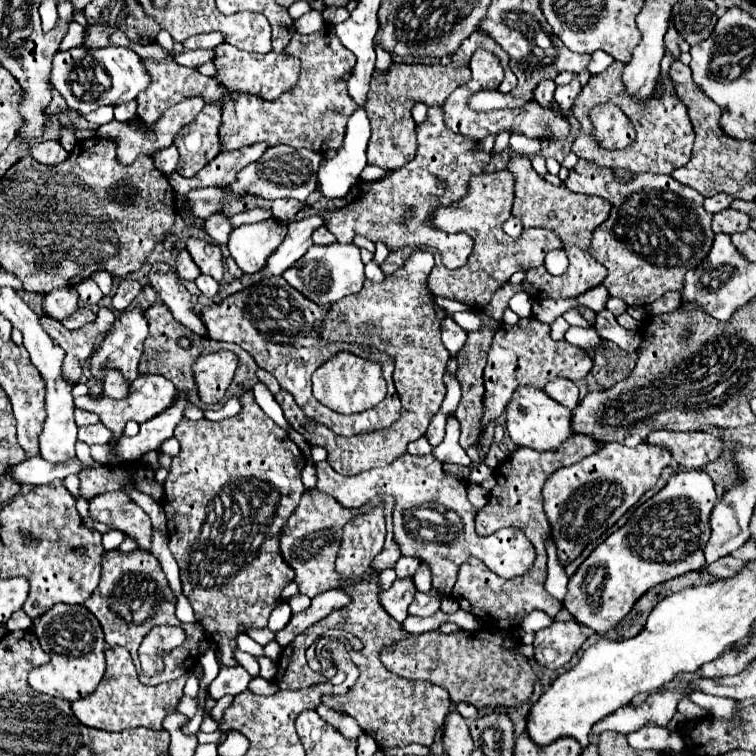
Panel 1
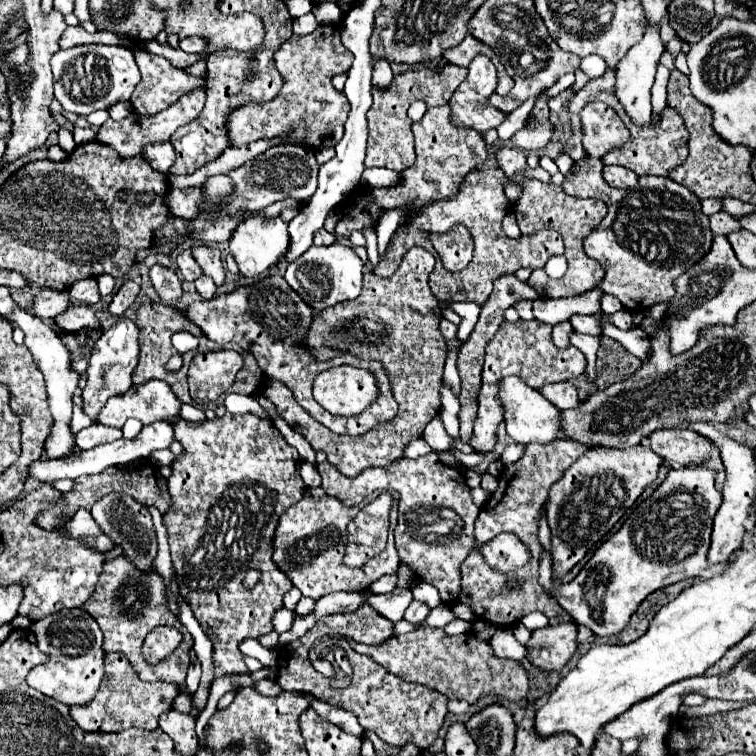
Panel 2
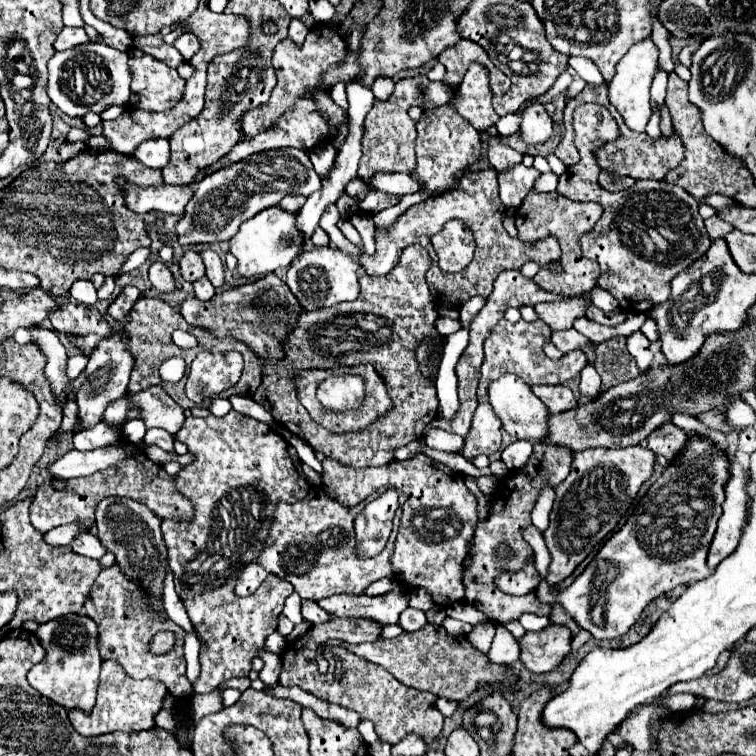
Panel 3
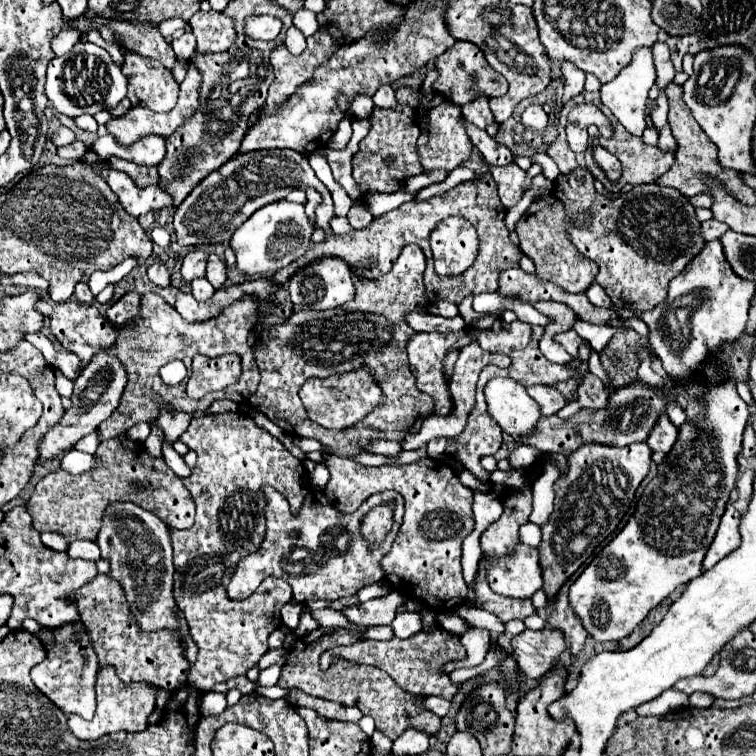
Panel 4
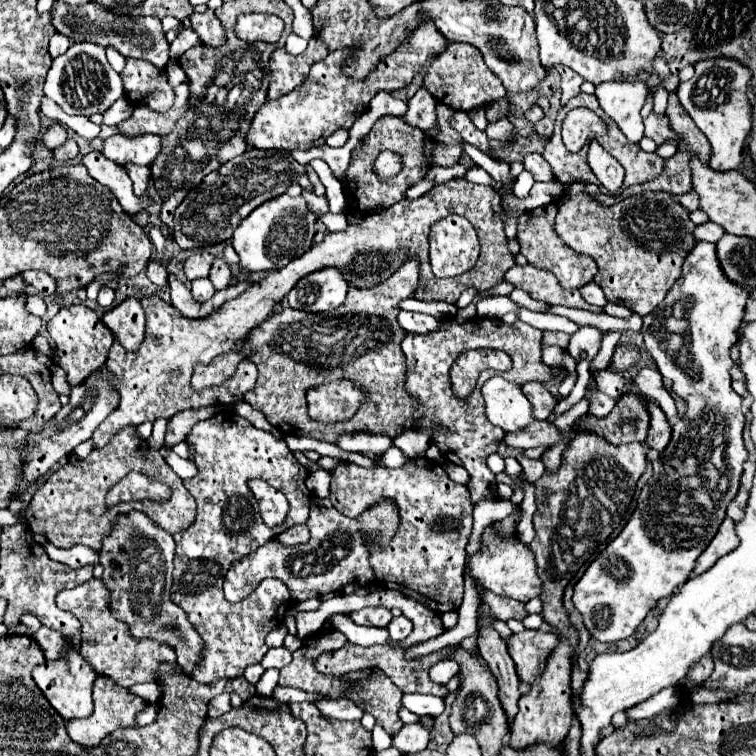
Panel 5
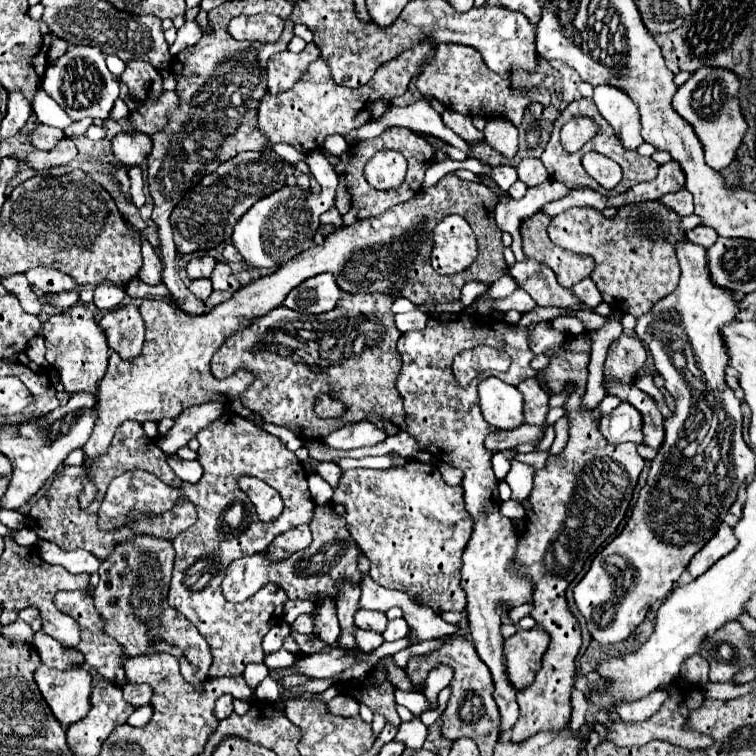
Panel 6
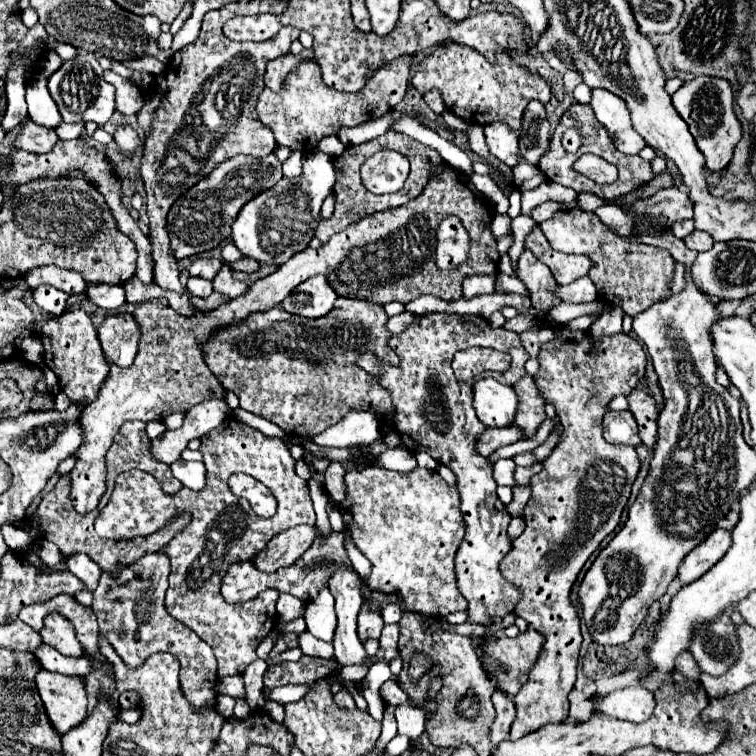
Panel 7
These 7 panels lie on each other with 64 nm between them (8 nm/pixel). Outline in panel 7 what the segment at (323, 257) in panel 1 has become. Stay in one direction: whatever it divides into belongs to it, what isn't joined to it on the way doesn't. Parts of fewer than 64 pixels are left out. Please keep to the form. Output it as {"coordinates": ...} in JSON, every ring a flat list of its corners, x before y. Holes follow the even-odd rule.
{"coordinates":[[314,276,298,284,294,292,280,302,280,308,284,308,290,314,302,316,302,318,322,318,332,310,336,298,338,296,330,288,326,278]]}

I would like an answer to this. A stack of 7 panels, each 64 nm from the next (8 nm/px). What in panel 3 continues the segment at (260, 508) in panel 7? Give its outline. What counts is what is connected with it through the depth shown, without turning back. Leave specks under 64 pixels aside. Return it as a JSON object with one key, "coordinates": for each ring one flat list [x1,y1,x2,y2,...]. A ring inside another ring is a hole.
{"coordinates":[[310,488,306,498,298,500,296,504,282,502,276,506,272,528,268,532,268,540,260,556,248,566,242,568,242,574,236,580,234,594,236,596,250,596,262,584,268,574,276,574,288,580,294,586,294,592,302,600,322,600,332,594,362,594,366,586,372,582,392,576,390,556,394,552,394,540,399,530,402,516,402,506,407,500,406,495,399,490,399,507,394,516,394,530,388,538,386,548,376,554,374,558,360,558,354,548,354,520,364,507,378,498,386,488,378,489,354,508,344,508,338,502,330,500,322,488]]}

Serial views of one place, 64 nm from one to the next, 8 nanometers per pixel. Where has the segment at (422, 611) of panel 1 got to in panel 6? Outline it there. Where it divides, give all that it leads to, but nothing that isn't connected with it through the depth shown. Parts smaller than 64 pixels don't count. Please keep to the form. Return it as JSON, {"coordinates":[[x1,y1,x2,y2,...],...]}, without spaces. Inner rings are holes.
{"coordinates":[[398,618,398,620,388,622,388,628,384,630,382,638,384,638,386,642,394,642,394,640,404,638,406,634,408,634,408,624,406,624,406,620,404,620,404,618]]}

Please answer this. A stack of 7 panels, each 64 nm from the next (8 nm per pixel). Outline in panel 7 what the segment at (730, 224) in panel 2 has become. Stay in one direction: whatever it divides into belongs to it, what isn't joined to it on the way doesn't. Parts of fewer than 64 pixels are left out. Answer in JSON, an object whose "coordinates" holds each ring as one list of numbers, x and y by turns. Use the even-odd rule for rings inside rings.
{"coordinates":[[694,230,692,234,688,234,688,236,684,238,684,244,686,244,686,248,692,248,694,252,706,252,708,248,712,248,714,240,712,240,706,232]]}

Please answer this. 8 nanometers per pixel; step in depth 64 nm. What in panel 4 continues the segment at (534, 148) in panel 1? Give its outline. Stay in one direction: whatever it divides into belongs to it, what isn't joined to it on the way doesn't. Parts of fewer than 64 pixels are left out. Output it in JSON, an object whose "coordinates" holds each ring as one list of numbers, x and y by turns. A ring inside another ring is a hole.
{"coordinates":[[528,106,524,110,524,114,522,114,522,124,526,128,532,128,536,132,542,132,546,128,546,124,548,124,548,116,542,110,542,106]]}

